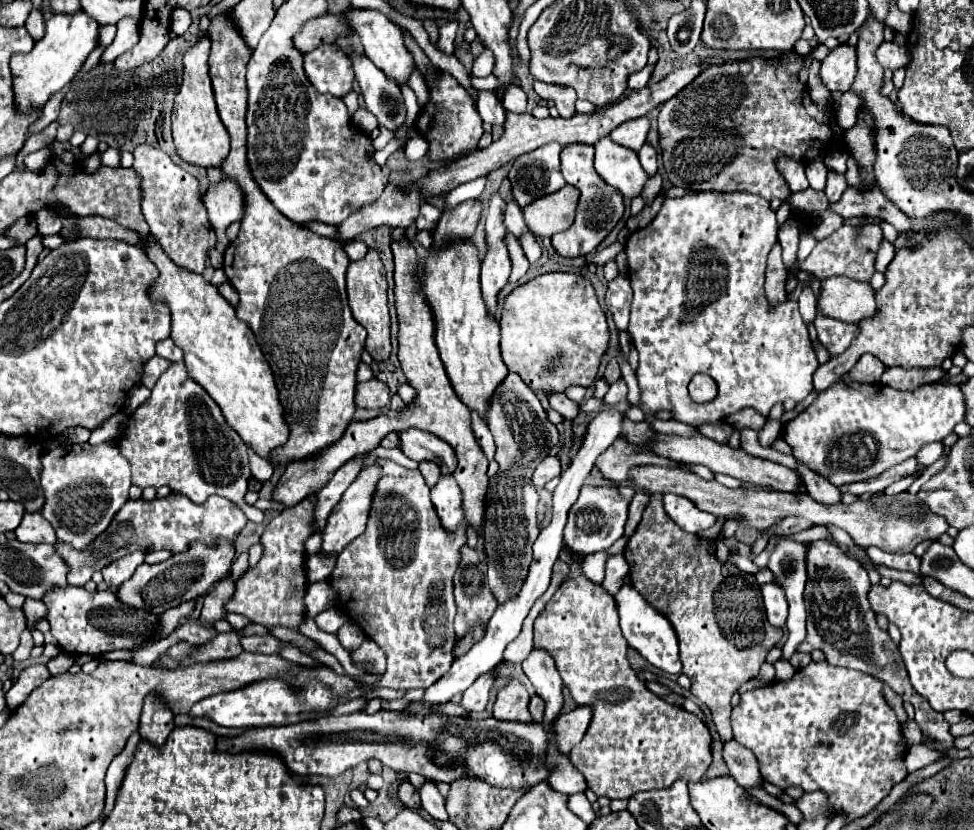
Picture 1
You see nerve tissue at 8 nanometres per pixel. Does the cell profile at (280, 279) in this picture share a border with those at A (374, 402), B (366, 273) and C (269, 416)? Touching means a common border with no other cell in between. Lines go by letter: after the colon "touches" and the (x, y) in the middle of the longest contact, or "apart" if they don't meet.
A: touches (354, 395)
B: touches (350, 307)
C: touches (274, 379)

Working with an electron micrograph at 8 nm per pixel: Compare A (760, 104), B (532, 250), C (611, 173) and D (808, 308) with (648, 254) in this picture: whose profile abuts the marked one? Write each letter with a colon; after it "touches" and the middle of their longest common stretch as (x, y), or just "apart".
A: touches (737, 190)
B: apart
C: apart
D: touches (800, 314)

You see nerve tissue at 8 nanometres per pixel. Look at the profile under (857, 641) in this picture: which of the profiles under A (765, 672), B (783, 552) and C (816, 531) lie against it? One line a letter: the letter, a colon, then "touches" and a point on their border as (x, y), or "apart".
A: apart
B: touches (803, 597)
C: touches (816, 540)

